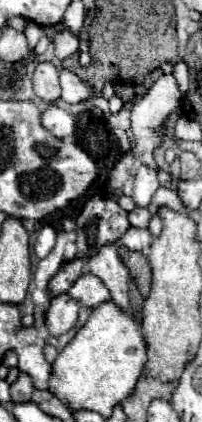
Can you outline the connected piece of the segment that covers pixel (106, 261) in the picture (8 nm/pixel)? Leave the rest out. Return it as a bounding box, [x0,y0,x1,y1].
[87,244,131,312]

